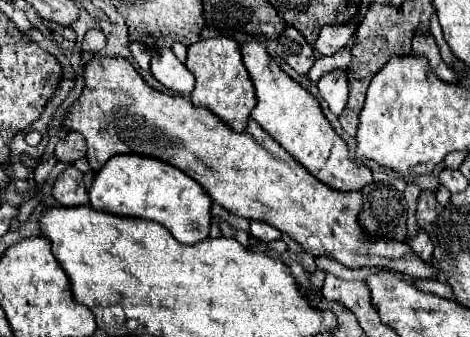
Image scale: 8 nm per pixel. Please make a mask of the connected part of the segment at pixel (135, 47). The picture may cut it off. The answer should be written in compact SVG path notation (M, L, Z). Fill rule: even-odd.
M130 42L130 54L134 56L134 60L138 62L138 66L142 70L148 70L148 60L150 60L150 50L138 42Z

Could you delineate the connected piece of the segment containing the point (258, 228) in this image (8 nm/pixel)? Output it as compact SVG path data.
M252 220L250 222L250 234L262 242L274 242L280 238L280 230L266 224L266 222L258 222L258 220Z

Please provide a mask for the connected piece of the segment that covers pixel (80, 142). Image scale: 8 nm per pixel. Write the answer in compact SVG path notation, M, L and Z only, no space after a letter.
M70 132L54 148L54 158L60 162L76 162L78 158L84 156L86 156L86 140L78 132Z

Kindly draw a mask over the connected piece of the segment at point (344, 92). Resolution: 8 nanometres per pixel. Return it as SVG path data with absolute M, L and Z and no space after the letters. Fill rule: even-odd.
M334 70L320 78L318 90L322 98L328 102L330 110L338 116L348 100L348 74L346 70Z

